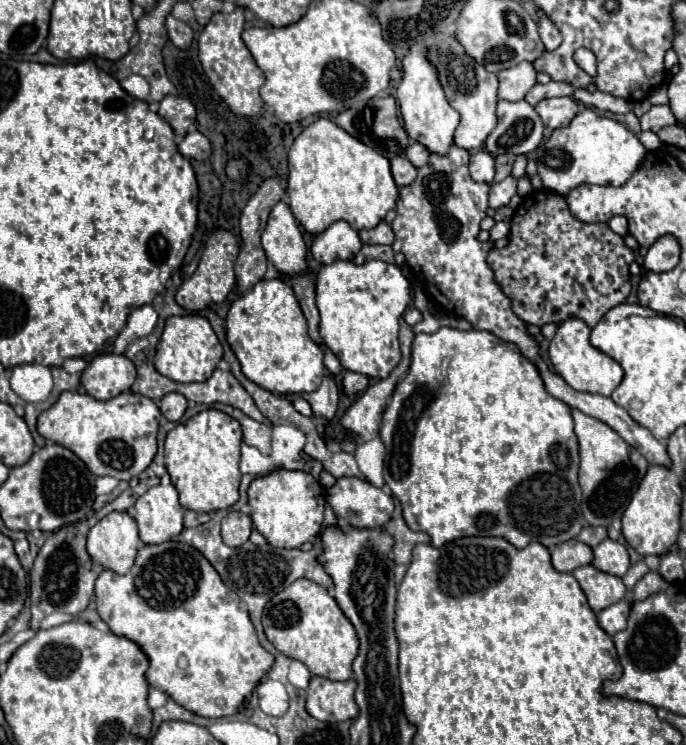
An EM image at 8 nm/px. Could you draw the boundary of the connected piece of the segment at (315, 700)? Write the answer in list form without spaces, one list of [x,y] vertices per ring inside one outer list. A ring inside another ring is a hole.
[[[312,676],[306,690],[306,710],[320,722],[344,722],[358,716],[354,702],[356,682],[334,682],[322,676]]]

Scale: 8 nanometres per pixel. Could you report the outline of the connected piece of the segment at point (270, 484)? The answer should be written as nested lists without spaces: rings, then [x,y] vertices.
[[[278,468],[266,476],[258,476],[252,480],[248,488],[248,504],[252,508],[250,516],[254,522],[254,528],[276,548],[298,548],[304,542],[312,540],[320,528],[322,528],[322,514],[324,514],[324,488],[312,478],[312,474],[302,470],[286,470]]]

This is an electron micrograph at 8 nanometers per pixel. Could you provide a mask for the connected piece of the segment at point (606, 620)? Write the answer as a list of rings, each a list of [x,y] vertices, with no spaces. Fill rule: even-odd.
[[[620,600],[604,610],[600,610],[596,616],[598,616],[598,624],[610,634],[614,636],[616,632],[624,630],[626,624],[628,624],[628,612],[630,612],[630,604],[626,600]]]

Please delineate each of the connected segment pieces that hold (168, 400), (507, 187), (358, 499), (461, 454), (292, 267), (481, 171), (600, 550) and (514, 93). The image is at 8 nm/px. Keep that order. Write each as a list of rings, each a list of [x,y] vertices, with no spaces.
[[[176,392],[166,394],[166,396],[162,398],[162,402],[160,402],[160,412],[162,412],[162,416],[168,418],[168,420],[172,420],[172,422],[178,422],[178,420],[184,416],[186,408],[188,408],[186,398],[184,398],[182,394],[176,394]]]
[[[508,176],[506,180],[498,182],[498,184],[492,184],[490,186],[490,208],[498,210],[502,206],[508,206],[510,204],[510,198],[516,194],[516,180],[512,176]]]
[[[338,478],[326,492],[326,502],[338,518],[356,528],[380,528],[394,510],[392,496],[360,478]]]
[[[442,326],[434,334],[416,334],[412,342],[412,362],[406,378],[396,386],[390,404],[384,410],[380,438],[386,446],[384,458],[384,480],[402,504],[402,516],[412,530],[426,532],[432,540],[432,546],[444,546],[456,538],[464,536],[500,536],[506,538],[516,548],[524,548],[532,538],[546,548],[552,548],[560,542],[572,540],[584,526],[584,518],[580,512],[580,484],[578,484],[578,438],[574,434],[574,420],[570,406],[562,400],[550,396],[544,388],[544,380],[532,360],[528,360],[516,344],[500,340],[492,332],[484,330],[456,330],[450,326]]]
[[[278,202],[272,208],[262,232],[262,246],[278,272],[304,272],[308,268],[306,244],[286,202]]]
[[[474,152],[470,158],[470,176],[476,182],[492,182],[494,178],[494,156],[490,152]]]
[[[602,540],[596,548],[594,548],[594,560],[592,566],[606,572],[606,574],[614,574],[614,576],[624,576],[630,568],[630,556],[628,550],[622,542],[616,540]]]
[[[522,62],[514,68],[506,68],[498,74],[500,88],[498,88],[498,98],[500,100],[522,100],[528,90],[536,84],[536,70],[532,68],[530,62]]]

